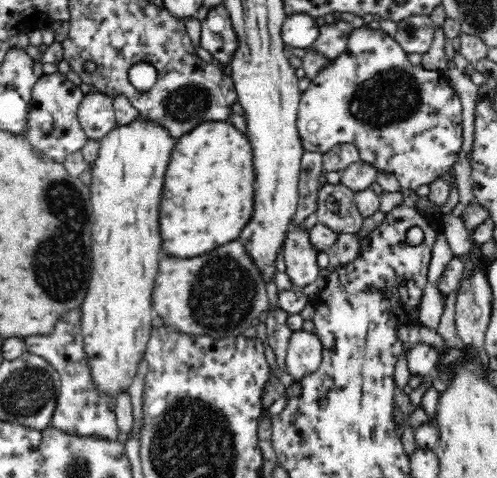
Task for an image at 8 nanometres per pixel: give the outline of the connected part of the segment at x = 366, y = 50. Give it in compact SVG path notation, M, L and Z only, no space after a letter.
M367 26L353 29L349 36L347 48L317 74L311 85L303 94L301 94L297 111L297 129L299 132L299 141L301 141L304 152L319 152L325 154L329 152L335 145L344 145L345 143L355 143L357 148L361 150L361 158L383 172L394 174L399 181L402 189L410 189L416 191L419 186L429 184L437 175L443 174L445 171L452 169L461 150L463 140L462 126L462 107L459 96L449 84L448 76L441 71L426 70L423 66L413 66L408 60L407 53L402 46L385 31L381 29L373 30Z

